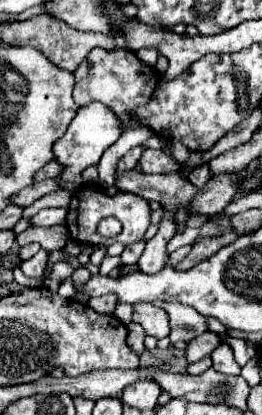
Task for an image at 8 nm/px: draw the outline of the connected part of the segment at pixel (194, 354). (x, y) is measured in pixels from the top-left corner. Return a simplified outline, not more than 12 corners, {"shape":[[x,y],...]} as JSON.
{"shape":[[216,332],[200,334],[186,348],[188,362],[210,356],[220,346]]}

